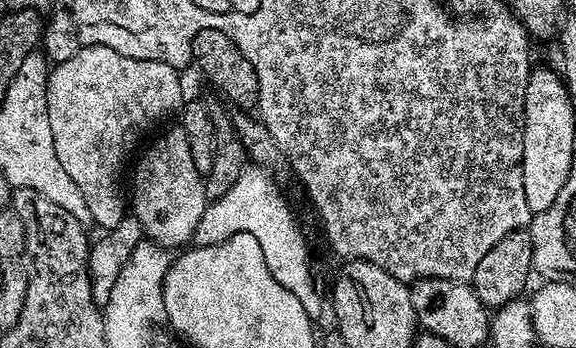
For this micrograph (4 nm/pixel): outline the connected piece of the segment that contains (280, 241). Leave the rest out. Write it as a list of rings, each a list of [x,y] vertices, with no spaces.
[[[247,164],[231,186],[229,192],[210,201],[196,226],[194,243],[198,246],[210,246],[221,243],[239,232],[247,232],[259,240],[263,248],[263,256],[267,260],[267,268],[271,268],[271,276],[283,284],[283,288],[292,290],[299,296],[299,304],[303,304],[310,318],[320,319],[321,290],[313,279],[313,258],[309,255],[309,242],[299,227],[293,226],[297,218],[293,215],[293,206],[281,186],[270,175],[266,167]]]

